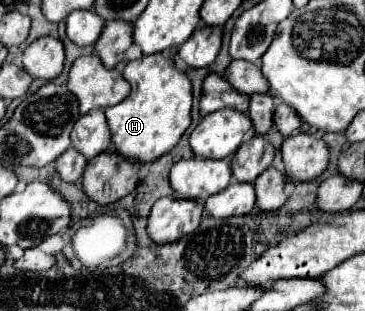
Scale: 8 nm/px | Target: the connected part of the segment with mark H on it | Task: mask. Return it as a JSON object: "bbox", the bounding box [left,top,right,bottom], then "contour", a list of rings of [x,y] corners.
{"bbox":[105,54,193,164],"contour":[[[161,54],[141,56],[137,60],[125,62],[123,76],[131,84],[131,94],[117,106],[105,110],[113,134],[113,146],[125,158],[137,158],[139,162],[149,164],[161,158],[163,154],[171,152],[171,148],[177,146],[183,132],[191,126],[193,86],[187,74],[177,70],[175,62]]]}

